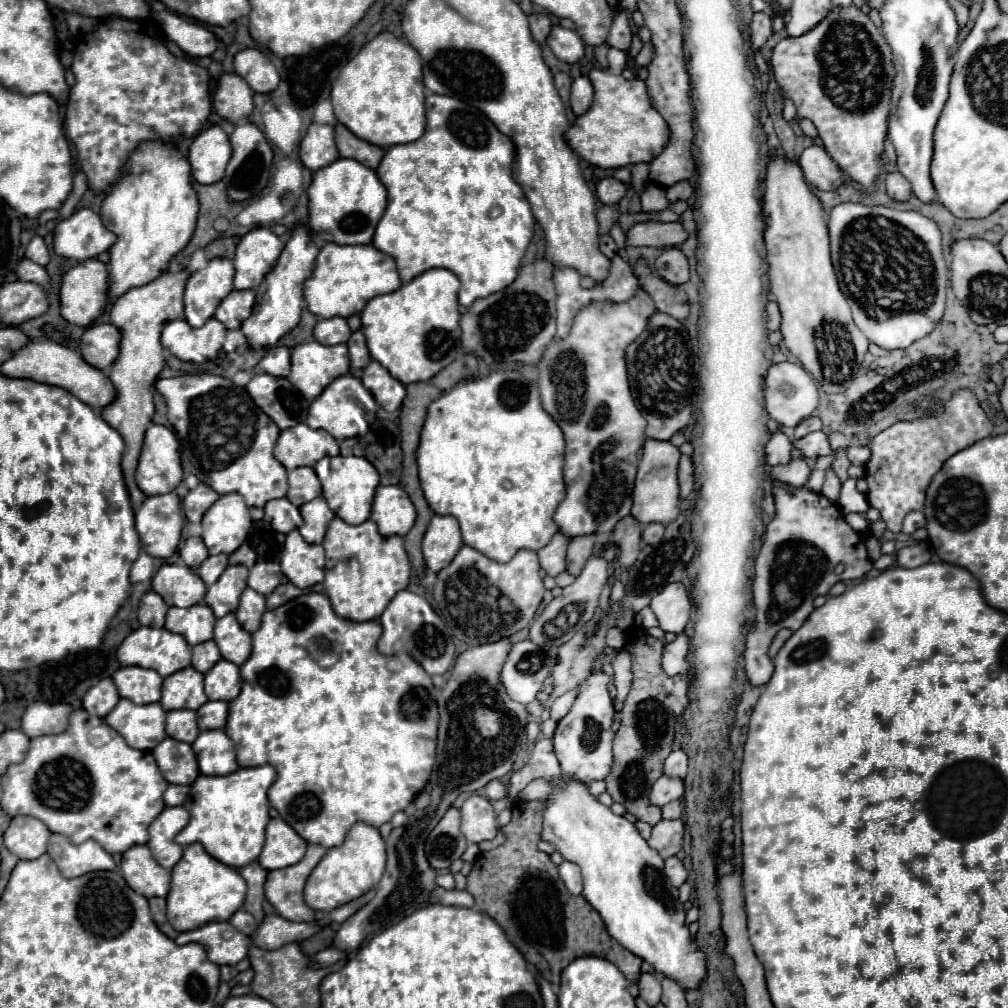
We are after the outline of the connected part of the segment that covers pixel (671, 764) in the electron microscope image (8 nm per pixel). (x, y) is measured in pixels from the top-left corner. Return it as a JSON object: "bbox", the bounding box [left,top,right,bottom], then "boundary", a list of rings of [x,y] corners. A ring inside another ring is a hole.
{"bbox":[664,749,688,779],"boundary":[[[676,749],[672,751],[668,757],[666,757],[666,763],[664,763],[664,773],[668,773],[670,777],[680,777],[684,779],[686,777],[686,767],[688,767],[688,757],[682,749]]]}

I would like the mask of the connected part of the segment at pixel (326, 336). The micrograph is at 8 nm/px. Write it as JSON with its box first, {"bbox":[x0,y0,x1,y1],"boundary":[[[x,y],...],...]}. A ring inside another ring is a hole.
{"bbox":[314,317,352,345],"boundary":[[[332,317],[332,319],[320,319],[314,327],[314,337],[322,345],[338,345],[346,343],[350,339],[352,331],[344,317]]]}

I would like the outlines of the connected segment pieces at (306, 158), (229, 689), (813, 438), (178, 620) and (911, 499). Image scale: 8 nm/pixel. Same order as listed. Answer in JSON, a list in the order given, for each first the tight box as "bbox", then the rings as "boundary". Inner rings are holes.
[{"bbox":[300,123,338,171],"boundary":[[[312,123],[300,143],[300,159],[310,171],[318,171],[338,159],[334,125]]]},{"bbox":[204,659,242,701],"boundary":[[[220,659],[206,675],[204,675],[204,691],[212,701],[232,701],[238,697],[242,689],[240,667]]]},{"bbox":[794,431,832,459],"boundary":[[[814,431],[802,439],[798,439],[794,443],[804,457],[810,457],[810,459],[816,459],[816,457],[822,457],[822,455],[832,455],[832,447],[828,443],[828,435],[824,431]]]},{"bbox":[166,603,216,645],"boundary":[[[198,603],[186,609],[170,607],[166,613],[166,629],[180,633],[190,645],[198,645],[212,639],[212,625],[216,617],[208,605]]]},{"bbox":[864,389,992,533],"boundary":[[[958,389],[952,393],[952,397],[932,415],[924,415],[914,421],[892,423],[866,443],[870,449],[870,459],[864,465],[868,505],[880,511],[890,531],[898,533],[906,513],[924,507],[926,489],[944,461],[988,435],[992,435],[992,423],[970,389]]]}]

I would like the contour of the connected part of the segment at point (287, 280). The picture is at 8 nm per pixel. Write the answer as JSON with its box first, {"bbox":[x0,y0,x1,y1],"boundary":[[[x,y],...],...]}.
{"bbox":[240,225,320,347],"boundary":[[[296,225],[290,233],[290,239],[286,241],[286,247],[282,255],[278,257],[278,263],[272,267],[268,277],[264,277],[262,285],[256,291],[256,305],[252,309],[252,315],[240,331],[246,335],[250,347],[268,347],[276,345],[282,335],[286,335],[290,329],[294,329],[300,323],[300,311],[302,311],[302,287],[304,281],[312,277],[314,263],[320,249],[312,241],[310,231],[304,225]]]}

